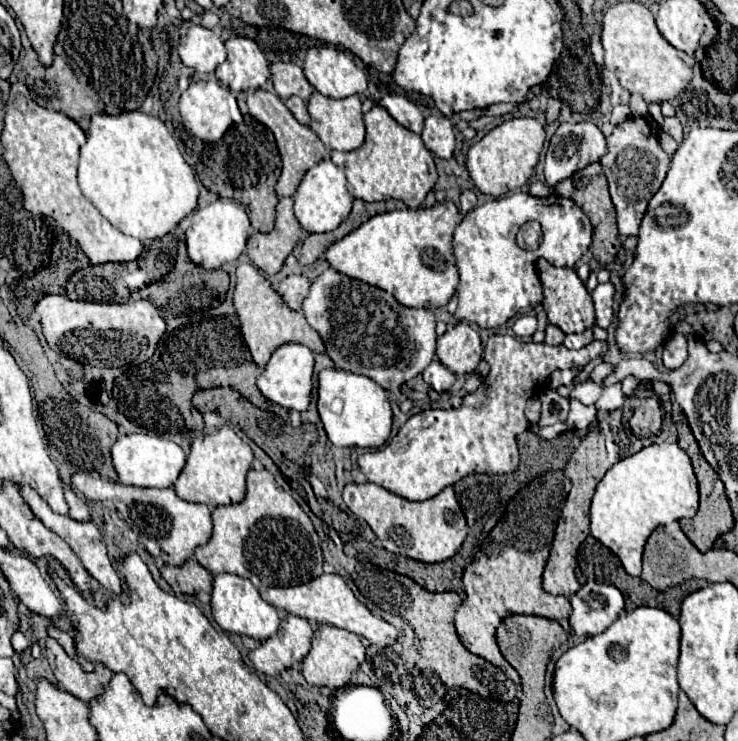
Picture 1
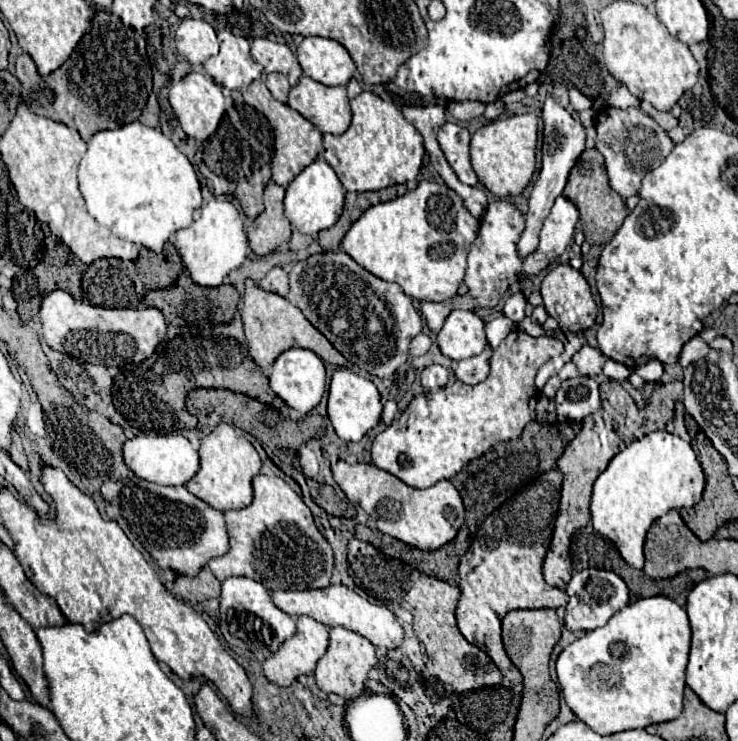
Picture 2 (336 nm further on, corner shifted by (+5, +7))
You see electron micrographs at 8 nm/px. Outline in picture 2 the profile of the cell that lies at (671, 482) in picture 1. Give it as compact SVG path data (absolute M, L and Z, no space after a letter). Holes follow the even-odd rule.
M653 431L653 433L633 441L631 445L627 445L621 453L617 453L609 461L607 469L597 477L597 481L593 485L593 497L591 497L593 529L597 533L609 537L609 539L611 539L611 531L613 531L615 539L611 539L611 541L619 549L621 557L631 567L642 570L645 564L645 533L651 527L651 523L655 519L659 519L661 515L667 515L671 509L693 507L695 503L699 503L703 487L705 487L703 469L701 469L701 465L697 461L697 455L691 449L691 445L687 441L683 441L683 439L667 433L667 431Z

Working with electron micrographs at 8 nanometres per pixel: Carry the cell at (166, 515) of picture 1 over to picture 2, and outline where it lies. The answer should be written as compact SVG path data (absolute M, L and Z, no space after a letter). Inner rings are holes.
M107 479L101 485L101 495L121 509L129 529L161 569L173 569L181 575L195 577L209 559L225 555L229 549L223 513L203 503L185 487L165 487L143 479Z

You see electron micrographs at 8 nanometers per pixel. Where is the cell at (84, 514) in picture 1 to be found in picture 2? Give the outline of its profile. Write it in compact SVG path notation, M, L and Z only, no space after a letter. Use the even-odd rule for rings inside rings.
M13 433L13 445L11 445L11 451L9 451L9 455L11 455L11 459L23 469L23 471L27 471L29 469L29 463L27 463L27 455L25 455L25 451L23 451L23 443L21 443L21 437L19 435L15 435Z

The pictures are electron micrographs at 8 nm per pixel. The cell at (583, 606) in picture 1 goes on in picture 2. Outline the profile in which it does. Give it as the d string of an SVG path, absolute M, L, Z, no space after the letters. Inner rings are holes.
M587 569L575 573L565 591L569 596L569 603L565 607L565 627L569 631L591 631L603 627L613 613L629 603L629 591L623 579L605 569Z

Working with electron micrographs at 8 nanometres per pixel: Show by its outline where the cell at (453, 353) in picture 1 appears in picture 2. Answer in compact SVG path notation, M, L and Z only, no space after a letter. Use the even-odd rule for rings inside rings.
M453 311L437 335L437 345L453 361L475 357L487 345L485 325L473 311Z

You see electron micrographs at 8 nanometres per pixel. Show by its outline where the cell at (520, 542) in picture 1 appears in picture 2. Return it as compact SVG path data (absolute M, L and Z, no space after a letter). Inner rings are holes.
M559 469L543 473L521 489L505 507L495 509L481 525L469 551L459 565L461 599L457 605L457 625L463 637L485 651L499 671L511 681L521 683L519 669L507 657L501 643L501 619L513 609L557 609L567 605L567 593L545 583L541 575L543 559L551 543L553 525L559 509L563 475Z

